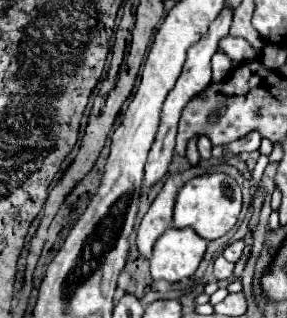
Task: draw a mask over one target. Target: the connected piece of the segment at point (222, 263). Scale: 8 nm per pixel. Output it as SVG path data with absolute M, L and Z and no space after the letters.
M219 256L219 258L215 260L215 264L213 264L213 274L215 274L217 280L227 280L227 278L231 278L231 274L233 274L233 264L227 262L223 256Z

